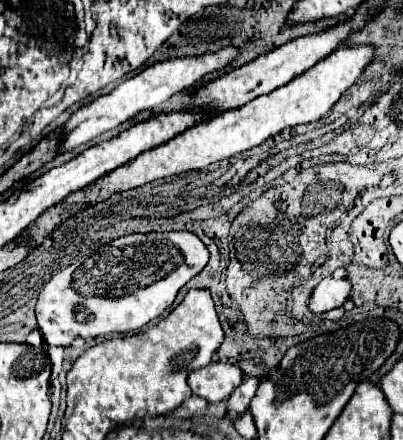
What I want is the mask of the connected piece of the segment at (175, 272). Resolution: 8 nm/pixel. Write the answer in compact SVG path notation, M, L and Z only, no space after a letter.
M149 232L115 238L109 244L101 246L97 252L93 252L89 258L63 268L43 286L35 306L37 326L49 346L69 346L75 338L95 338L113 332L119 334L137 330L161 316L173 304L181 286L207 266L207 260L209 250L191 232Z

